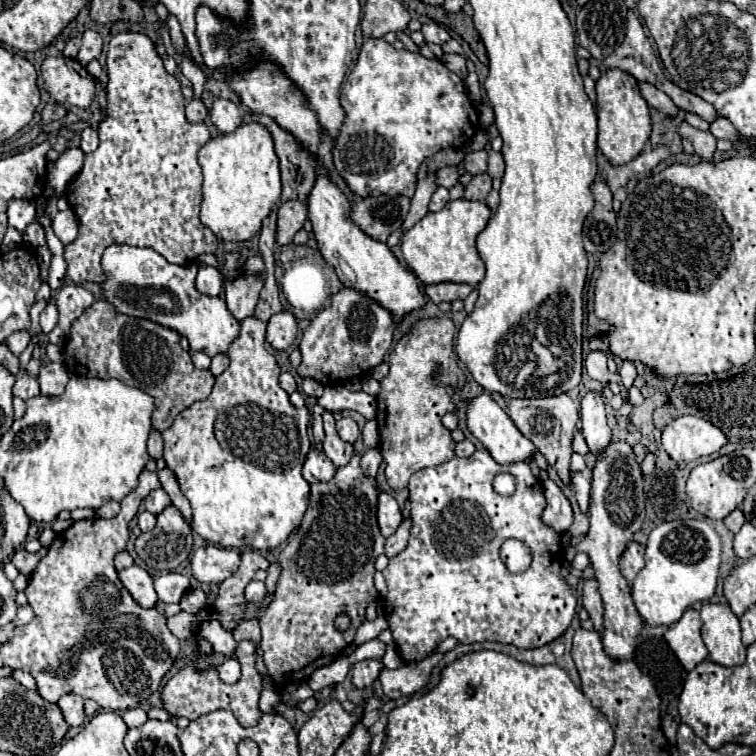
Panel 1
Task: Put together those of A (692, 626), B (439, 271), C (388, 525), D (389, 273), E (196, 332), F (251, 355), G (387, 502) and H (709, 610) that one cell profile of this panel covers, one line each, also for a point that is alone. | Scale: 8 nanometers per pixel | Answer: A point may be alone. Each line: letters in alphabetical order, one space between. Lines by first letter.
A
B
C G
D
E
F
H

